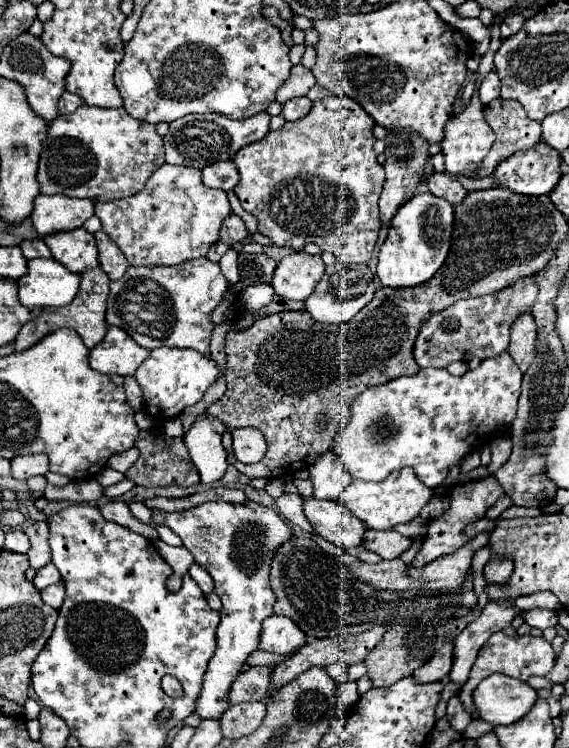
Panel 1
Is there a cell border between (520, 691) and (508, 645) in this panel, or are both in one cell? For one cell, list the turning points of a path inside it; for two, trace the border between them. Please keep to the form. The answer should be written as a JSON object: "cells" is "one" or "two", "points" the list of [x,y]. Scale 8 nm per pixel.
{"cells":"two","points":[[479,718],[476,707],[473,707],[472,694],[484,678],[500,673],[526,681]]}

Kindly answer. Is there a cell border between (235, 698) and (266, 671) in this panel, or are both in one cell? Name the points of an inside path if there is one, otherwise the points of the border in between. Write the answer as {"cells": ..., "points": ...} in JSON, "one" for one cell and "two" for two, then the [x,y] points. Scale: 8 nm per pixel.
{"cells":"one","points":[[237,690],[256,679]]}

